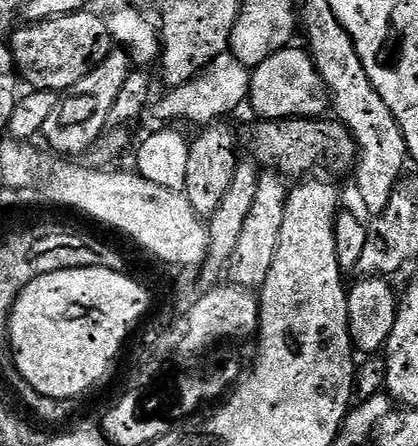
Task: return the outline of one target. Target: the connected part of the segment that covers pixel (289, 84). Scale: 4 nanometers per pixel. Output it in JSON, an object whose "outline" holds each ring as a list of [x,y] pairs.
{"outline":[[[289,45],[275,51],[251,72],[248,98],[250,106],[264,121],[295,119],[297,117],[320,117],[329,110],[328,85],[324,83],[318,68],[312,63],[311,54],[303,46]]]}

